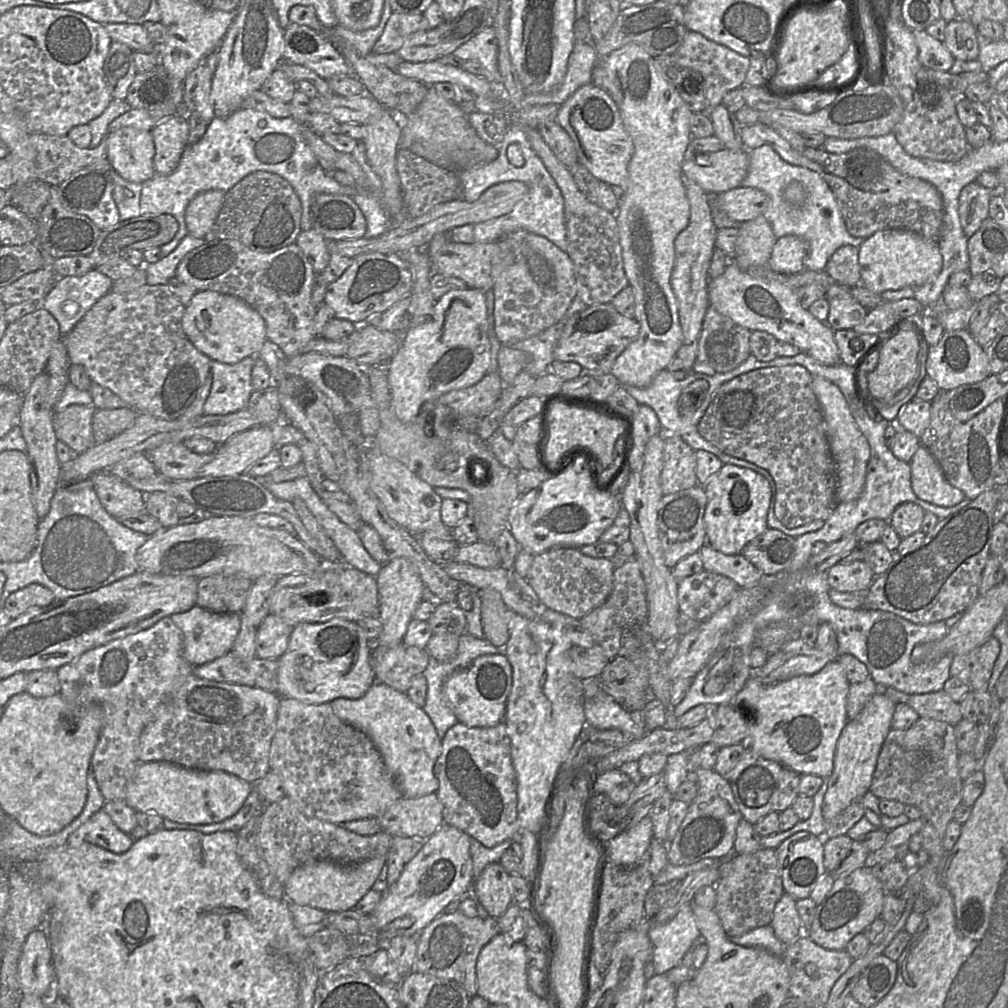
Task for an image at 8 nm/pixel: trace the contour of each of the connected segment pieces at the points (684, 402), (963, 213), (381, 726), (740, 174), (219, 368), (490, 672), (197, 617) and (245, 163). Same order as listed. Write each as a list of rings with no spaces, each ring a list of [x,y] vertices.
[[[666,369],[661,371],[651,382],[651,384],[647,387],[638,388],[630,385],[623,385],[624,389],[637,400],[639,404],[646,405],[650,407],[656,414],[658,421],[662,427],[664,434],[673,434],[679,436],[686,444],[688,444],[694,451],[705,450],[714,456],[716,456],[723,465],[729,464],[742,468],[750,469],[757,474],[761,475],[763,478],[767,480],[770,485],[772,496],[770,499],[770,505],[767,512],[767,526],[773,527],[776,530],[781,531],[785,535],[795,536],[803,533],[807,530],[817,530],[821,529],[824,525],[824,522],[821,520],[816,520],[806,525],[797,527],[797,528],[786,528],[784,527],[775,517],[774,515],[774,491],[775,486],[774,482],[769,475],[769,473],[759,468],[758,466],[747,462],[745,460],[741,460],[738,458],[734,458],[732,456],[726,455],[718,450],[716,447],[707,442],[698,431],[698,424],[701,417],[704,415],[709,403],[711,401],[713,393],[723,384],[719,384],[716,386],[709,385],[705,380],[696,380],[693,381],[694,378],[688,377],[683,380],[675,380],[673,375],[667,371]]]
[[[976,180],[964,186],[958,196],[958,216],[961,228],[969,239],[988,217],[992,192]]]
[[[375,682],[361,698],[337,698],[329,704],[338,718],[369,737],[402,797],[411,799],[436,793],[439,783],[434,765],[442,752],[442,741],[429,716],[406,693]]]
[[[688,148],[681,165],[682,176],[710,194],[740,187],[748,172],[748,151],[745,148],[725,148],[716,152],[700,152]]]
[[[256,357],[237,363],[211,362],[212,385],[203,405],[203,415],[226,415],[246,409],[253,393],[251,372]]]
[[[485,654],[475,658],[467,667],[453,672],[444,683],[446,701],[460,723],[470,727],[490,727],[503,722],[512,687],[512,667],[505,655]]]
[[[195,605],[190,610],[170,616],[183,633],[183,655],[193,667],[211,662],[229,653],[241,629],[239,614],[215,613]]]
[[[251,108],[239,109],[228,117],[216,117],[208,124],[203,137],[195,144],[188,145],[176,169],[169,175],[155,174],[151,179],[142,184],[134,183],[123,179],[115,171],[112,171],[113,200],[119,212],[120,221],[136,218],[140,215],[158,216],[162,214],[171,215],[178,223],[178,231],[174,238],[160,247],[161,258],[169,255],[188,235],[185,223],[185,210],[189,202],[201,192],[209,190],[220,190],[228,192],[233,186],[240,182],[250,173],[266,171],[277,174],[287,180],[298,195],[303,209],[301,228],[311,229],[311,210],[313,197],[317,194],[347,195],[353,200],[356,197],[358,187],[341,186],[324,168],[320,168],[309,145],[302,134],[302,124],[296,122],[292,117],[274,118],[266,112]]]

